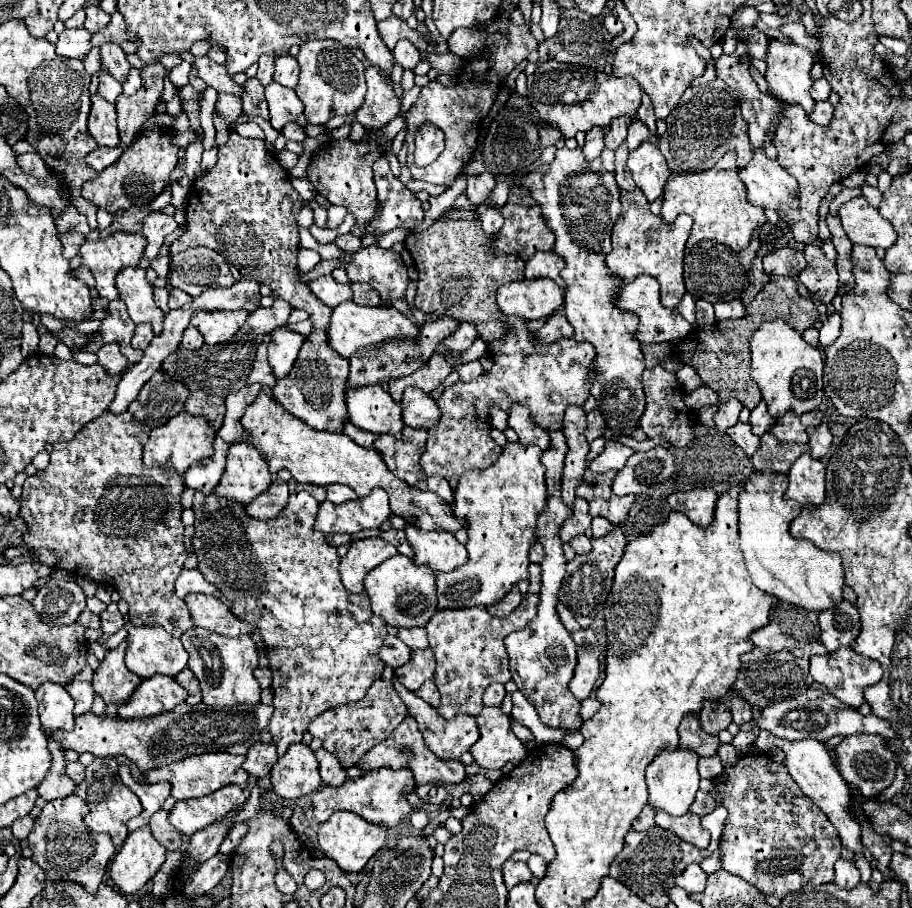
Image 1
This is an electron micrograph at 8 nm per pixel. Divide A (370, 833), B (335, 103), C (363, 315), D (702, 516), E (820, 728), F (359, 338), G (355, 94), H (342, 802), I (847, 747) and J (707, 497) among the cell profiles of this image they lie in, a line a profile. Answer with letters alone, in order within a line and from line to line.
A
B G
C F
D J
E
H
I

